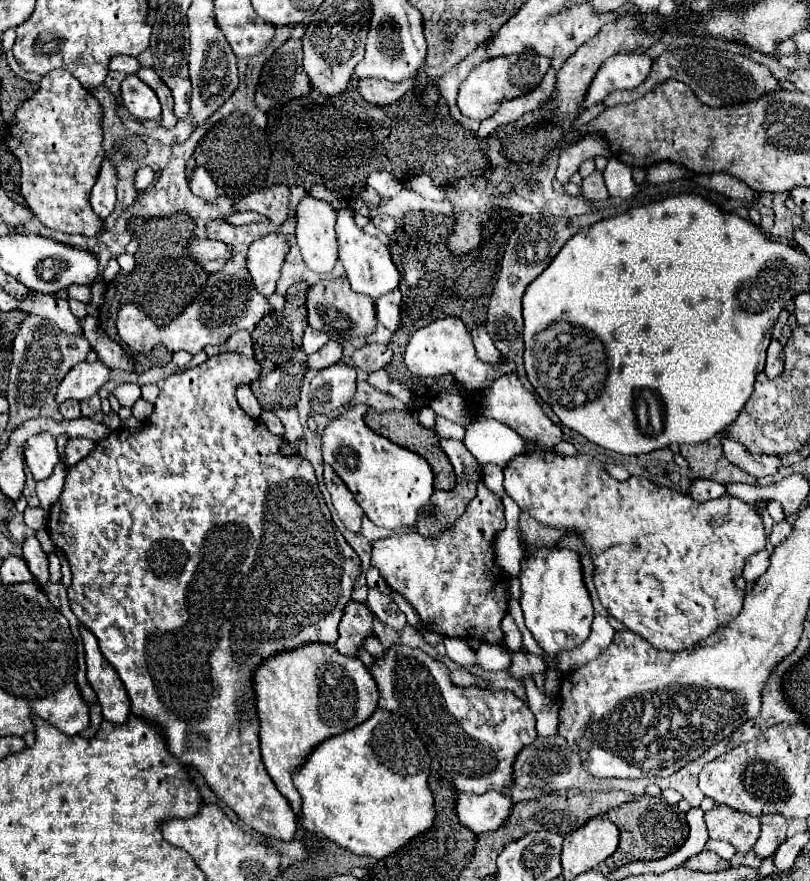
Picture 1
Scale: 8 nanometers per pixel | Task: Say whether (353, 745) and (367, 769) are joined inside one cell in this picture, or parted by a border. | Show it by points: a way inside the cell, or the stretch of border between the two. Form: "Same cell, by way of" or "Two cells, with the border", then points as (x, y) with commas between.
Same cell, by way of (372, 760)

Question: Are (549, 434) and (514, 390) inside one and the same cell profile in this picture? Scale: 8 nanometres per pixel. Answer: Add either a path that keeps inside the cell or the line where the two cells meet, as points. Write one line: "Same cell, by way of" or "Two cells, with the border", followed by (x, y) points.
Same cell, by way of (542, 434)

